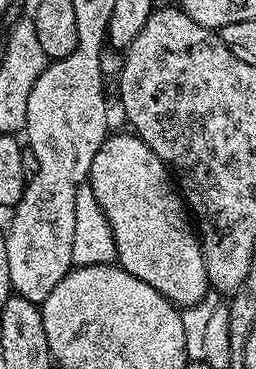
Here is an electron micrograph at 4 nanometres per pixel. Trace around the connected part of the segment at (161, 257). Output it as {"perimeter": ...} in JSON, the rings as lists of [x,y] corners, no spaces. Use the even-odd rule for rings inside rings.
{"perimeter":[[[132,132],[110,133],[91,160],[87,184],[113,229],[116,261],[122,270],[151,284],[178,308],[193,306],[210,293],[201,239],[171,171],[141,138]]]}

